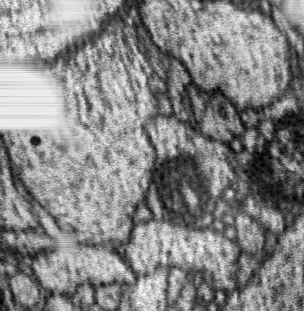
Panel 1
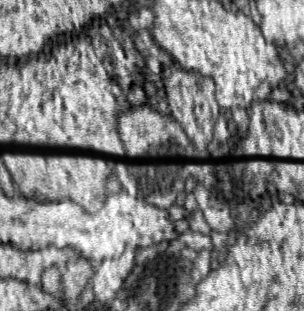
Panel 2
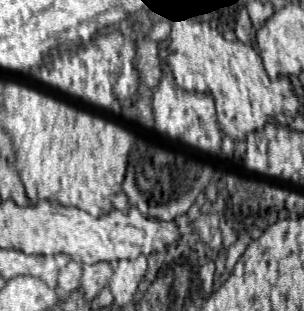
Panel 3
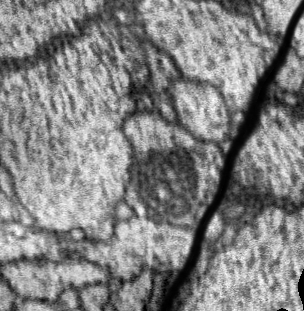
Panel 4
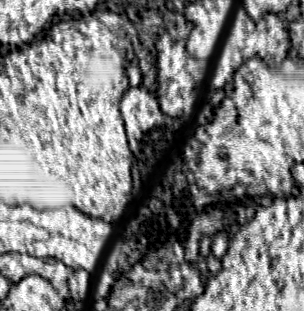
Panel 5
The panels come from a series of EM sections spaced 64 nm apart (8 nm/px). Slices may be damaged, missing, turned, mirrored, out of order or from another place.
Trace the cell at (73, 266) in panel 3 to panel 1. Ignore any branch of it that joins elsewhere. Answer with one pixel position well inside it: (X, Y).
(85, 296)

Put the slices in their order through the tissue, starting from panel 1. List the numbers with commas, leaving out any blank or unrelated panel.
1, 4, 2, 3, 5

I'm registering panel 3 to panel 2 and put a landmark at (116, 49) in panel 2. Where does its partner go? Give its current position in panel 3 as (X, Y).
(125, 63)

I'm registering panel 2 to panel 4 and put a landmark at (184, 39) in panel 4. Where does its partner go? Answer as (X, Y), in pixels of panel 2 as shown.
(185, 39)

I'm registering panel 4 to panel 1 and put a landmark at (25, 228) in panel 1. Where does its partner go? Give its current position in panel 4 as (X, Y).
(4, 228)

